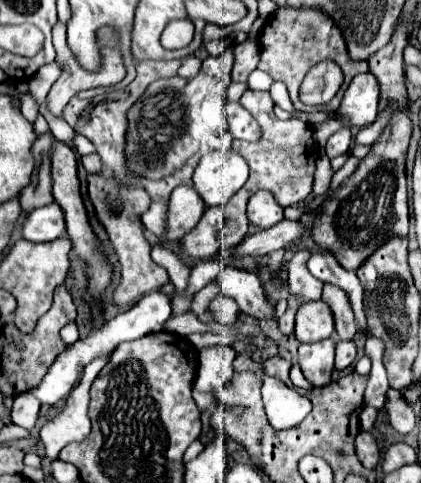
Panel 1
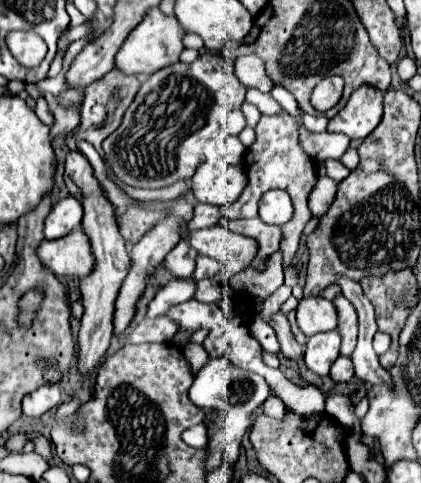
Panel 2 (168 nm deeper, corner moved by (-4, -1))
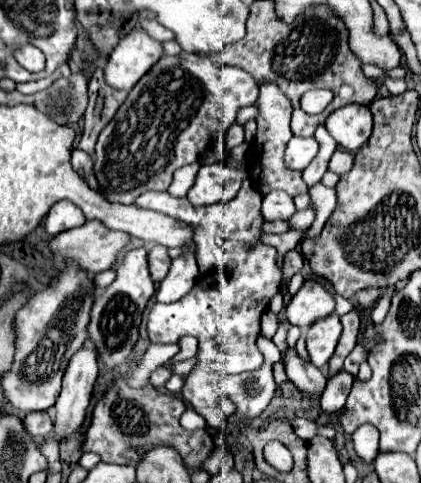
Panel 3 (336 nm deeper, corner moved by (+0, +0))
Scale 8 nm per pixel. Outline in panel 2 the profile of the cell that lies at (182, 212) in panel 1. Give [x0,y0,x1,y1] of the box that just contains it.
[112,216,182,338]

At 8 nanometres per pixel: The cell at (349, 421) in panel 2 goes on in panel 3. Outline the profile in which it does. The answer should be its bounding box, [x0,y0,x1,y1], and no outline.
[352,425,378,463]

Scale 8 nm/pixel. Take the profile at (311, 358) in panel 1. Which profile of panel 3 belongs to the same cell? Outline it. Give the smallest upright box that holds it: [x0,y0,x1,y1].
[306,313,342,369]

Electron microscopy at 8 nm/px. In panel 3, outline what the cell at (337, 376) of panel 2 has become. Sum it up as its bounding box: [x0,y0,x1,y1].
[320,369,354,413]

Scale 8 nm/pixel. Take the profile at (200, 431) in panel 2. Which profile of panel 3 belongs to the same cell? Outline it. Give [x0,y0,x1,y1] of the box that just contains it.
[180,409,206,431]

